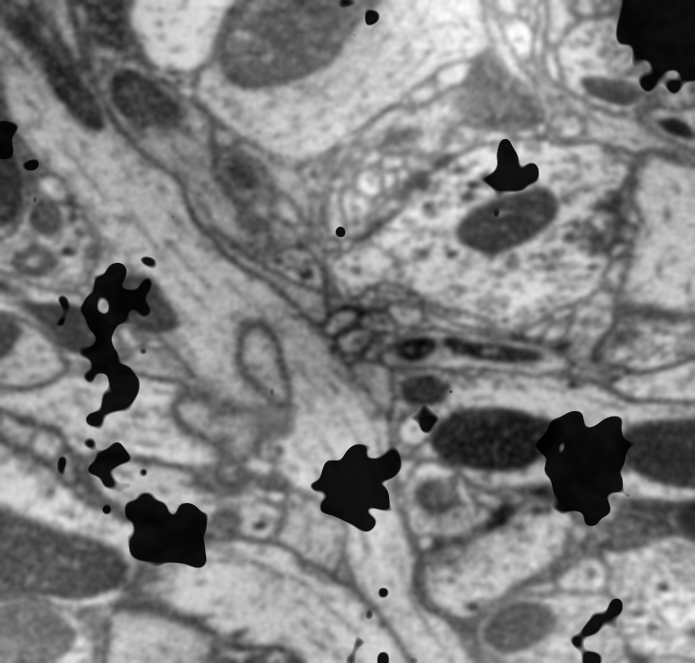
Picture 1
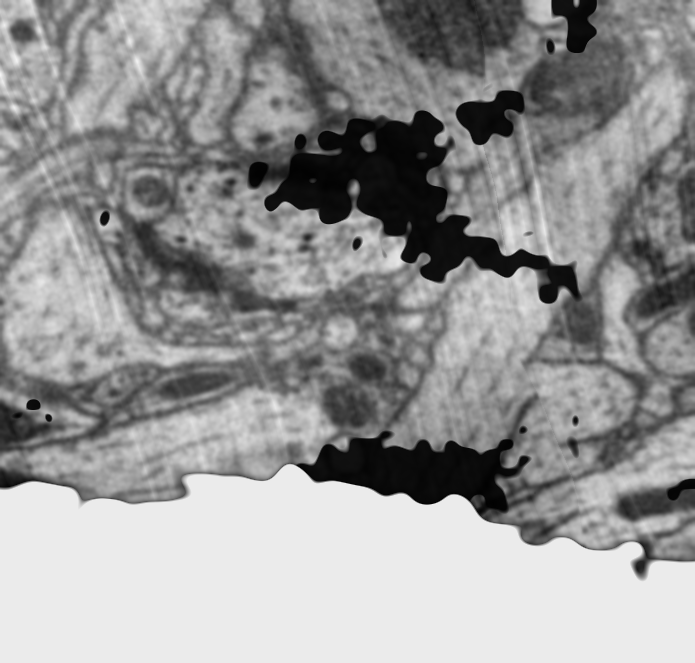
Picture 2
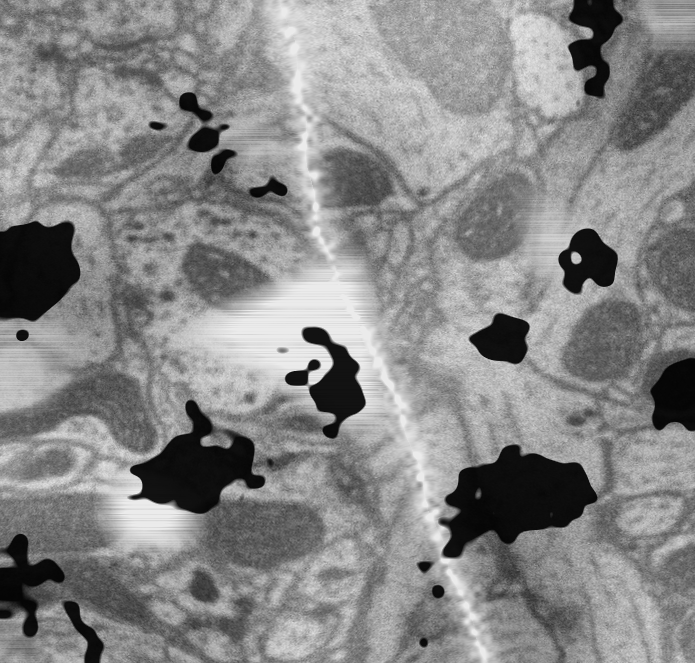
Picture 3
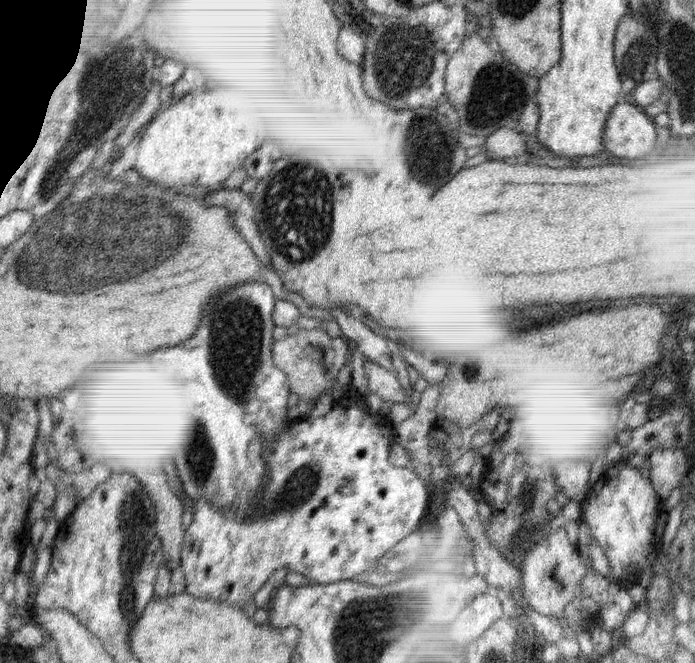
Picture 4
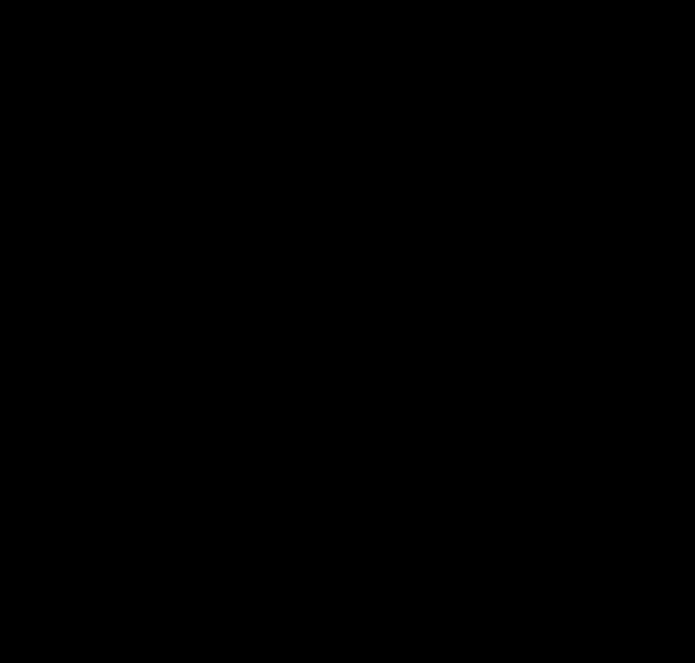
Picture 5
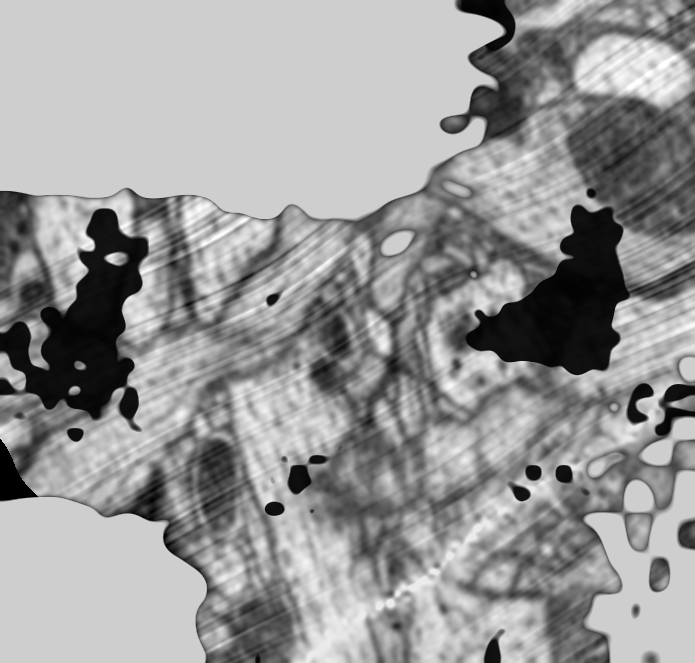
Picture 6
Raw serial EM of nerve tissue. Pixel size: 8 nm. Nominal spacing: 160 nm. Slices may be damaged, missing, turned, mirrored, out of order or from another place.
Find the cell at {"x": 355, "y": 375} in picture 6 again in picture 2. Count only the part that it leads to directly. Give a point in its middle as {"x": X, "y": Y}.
{"x": 342, "y": 329}

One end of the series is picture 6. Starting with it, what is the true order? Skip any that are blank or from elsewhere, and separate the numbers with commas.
6, 2, 1, 3, 4

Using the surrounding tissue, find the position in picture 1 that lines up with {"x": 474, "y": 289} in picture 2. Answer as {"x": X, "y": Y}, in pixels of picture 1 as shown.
{"x": 269, "y": 299}

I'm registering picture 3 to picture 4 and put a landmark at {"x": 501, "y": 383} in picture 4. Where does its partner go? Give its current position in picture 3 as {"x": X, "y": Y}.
{"x": 384, "y": 464}

